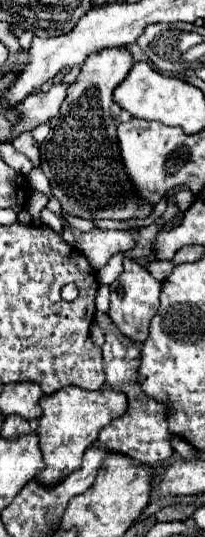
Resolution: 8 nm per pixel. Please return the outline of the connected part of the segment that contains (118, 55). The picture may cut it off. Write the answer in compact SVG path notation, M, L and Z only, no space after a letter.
M120 46L120 48L104 48L104 50L98 50L98 52L90 54L90 56L84 60L84 64L80 66L80 76L68 86L68 96L66 96L62 108L60 108L60 114L54 116L54 120L50 120L50 134L48 134L48 138L40 144L40 152L42 152L42 164L40 164L40 168L42 168L42 172L44 172L44 174L48 176L48 180L50 180L52 194L60 200L60 204L66 208L66 212L68 212L70 216L80 216L80 218L86 218L86 220L104 220L104 218L108 218L108 220L130 220L130 218L148 218L148 216L152 214L152 206L142 204L142 200L136 198L136 194L134 194L134 190L132 190L132 184L128 182L128 176L126 176L126 172L124 172L124 168L122 168L122 160L118 158L116 120L114 120L114 118L116 118L116 114L122 112L122 110L118 110L118 104L114 104L112 92L114 92L114 88L126 78L126 74L130 72L132 64L134 64L132 52L130 52L126 46Z

